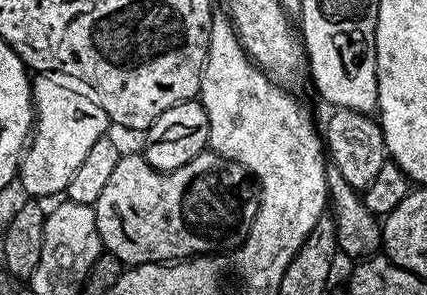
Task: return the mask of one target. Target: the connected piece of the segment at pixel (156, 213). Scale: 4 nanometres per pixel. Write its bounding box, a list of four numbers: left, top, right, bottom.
[94,149,259,265]

